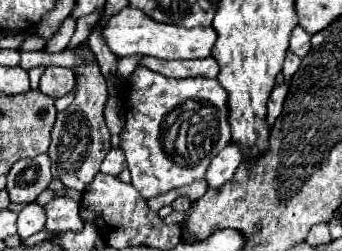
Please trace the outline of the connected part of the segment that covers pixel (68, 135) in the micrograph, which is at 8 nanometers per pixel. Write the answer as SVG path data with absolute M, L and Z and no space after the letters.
M87 64L83 68L75 70L77 76L77 96L73 104L57 114L55 130L51 132L51 172L53 178L61 180L65 188L75 188L83 192L87 184L93 180L93 176L99 172L101 160L105 158L107 150L111 150L111 134L105 126L103 108L107 102L107 82L101 74L97 64Z

